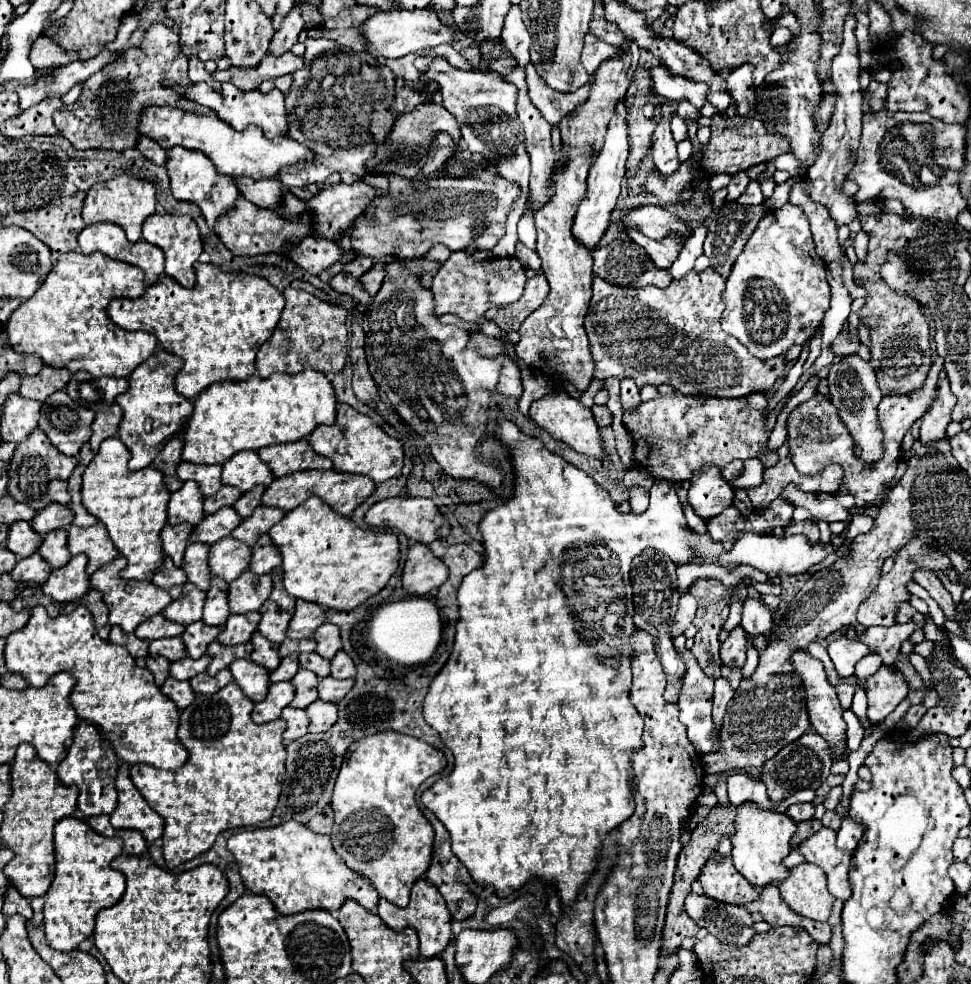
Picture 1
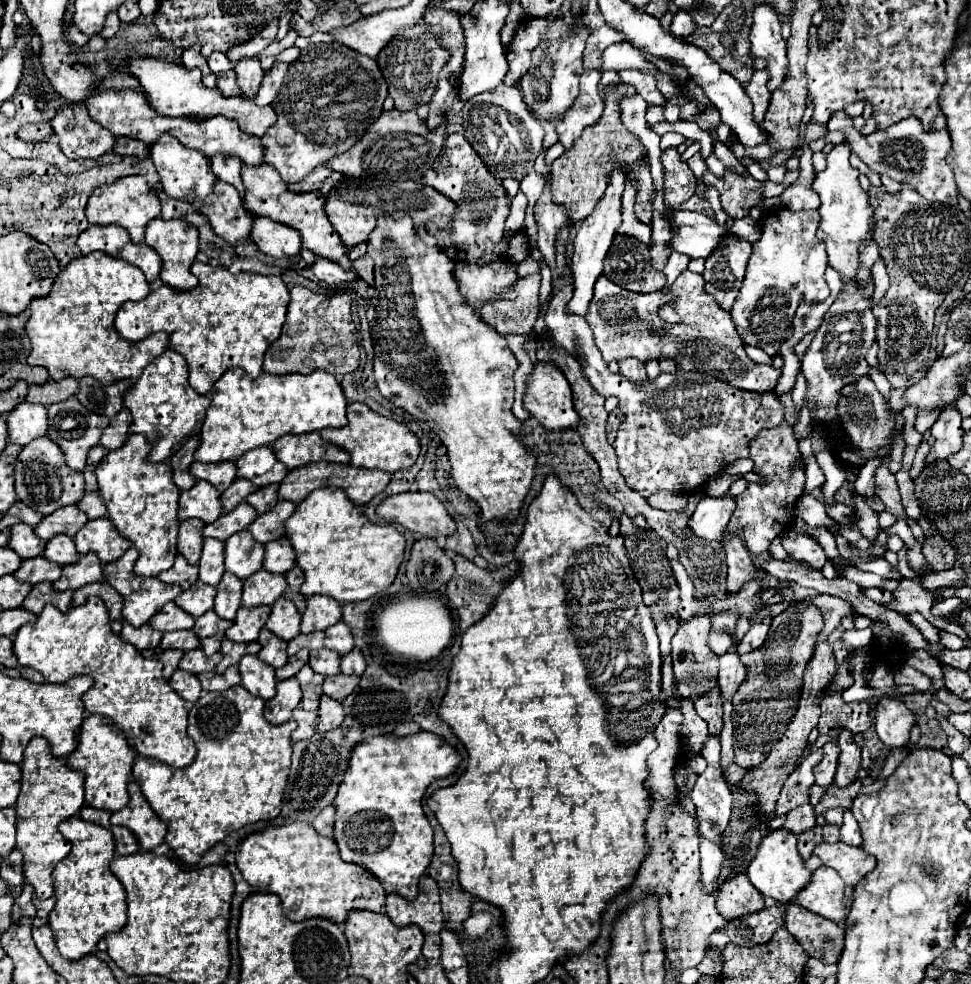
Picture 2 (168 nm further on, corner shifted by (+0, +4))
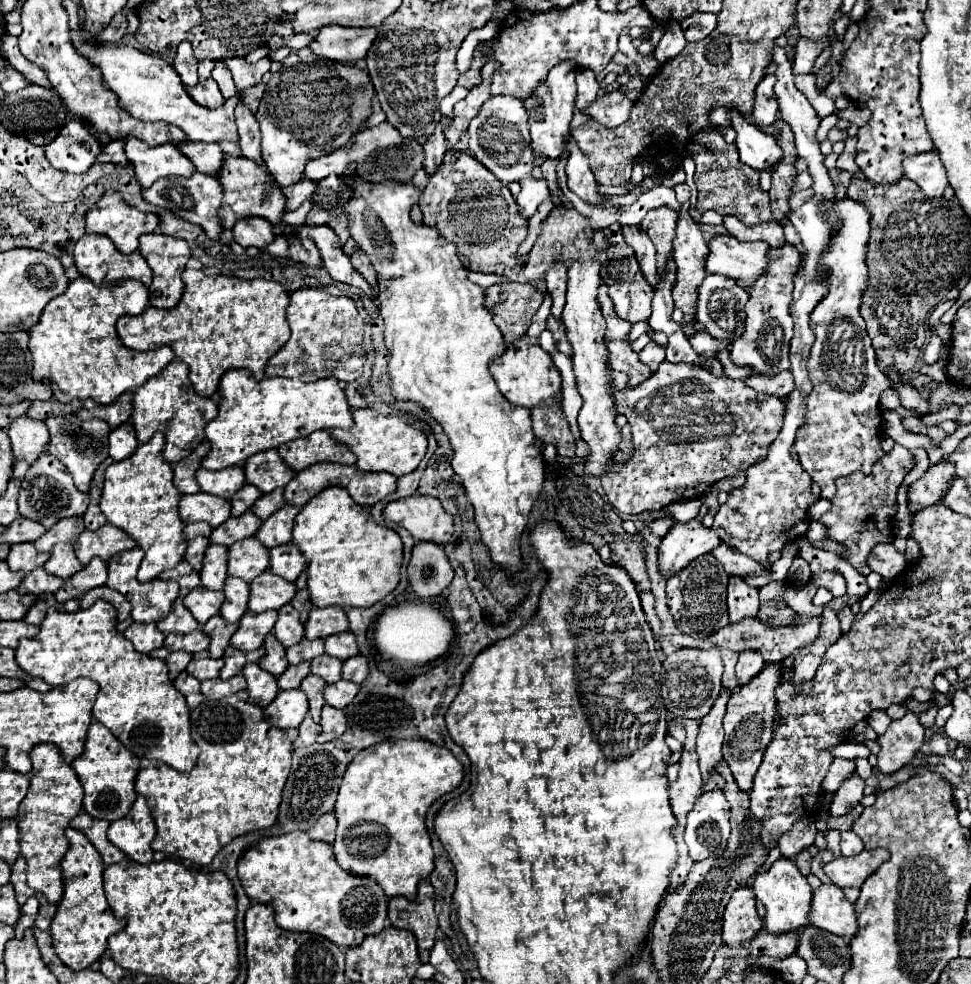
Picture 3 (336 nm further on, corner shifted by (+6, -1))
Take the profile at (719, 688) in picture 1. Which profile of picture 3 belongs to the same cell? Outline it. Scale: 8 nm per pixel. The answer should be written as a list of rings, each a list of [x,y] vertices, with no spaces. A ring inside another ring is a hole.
[[[721,790],[705,792],[695,808],[687,816],[685,842],[693,862],[709,856],[721,856],[727,850],[731,826],[729,826],[729,802]]]

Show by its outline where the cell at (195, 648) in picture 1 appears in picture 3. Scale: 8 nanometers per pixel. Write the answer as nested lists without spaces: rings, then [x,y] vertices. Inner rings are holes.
[[[213,616],[205,626],[203,630],[209,634],[211,638],[211,644],[209,644],[209,654],[211,658],[221,658],[225,648],[229,646],[229,640],[231,636],[237,632],[237,624],[229,624],[225,622],[221,616]]]

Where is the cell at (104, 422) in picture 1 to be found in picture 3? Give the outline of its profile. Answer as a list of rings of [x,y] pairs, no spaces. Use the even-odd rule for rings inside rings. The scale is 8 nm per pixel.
[[[123,424],[109,434],[109,456],[113,460],[125,460],[137,450],[139,442],[135,432],[131,432],[129,424]]]

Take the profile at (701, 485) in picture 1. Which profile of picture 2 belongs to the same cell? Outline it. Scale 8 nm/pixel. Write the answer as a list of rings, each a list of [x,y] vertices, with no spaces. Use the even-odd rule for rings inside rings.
[[[705,495],[699,503],[697,509],[693,513],[693,517],[689,519],[689,527],[703,539],[713,541],[713,539],[721,539],[729,517],[735,509],[735,499],[729,495],[723,497],[711,497]]]

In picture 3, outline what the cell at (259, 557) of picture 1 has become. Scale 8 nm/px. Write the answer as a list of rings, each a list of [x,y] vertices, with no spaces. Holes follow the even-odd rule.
[[[293,542],[271,550],[271,568],[269,570],[273,574],[277,574],[289,582],[295,582],[305,568],[307,568],[307,560],[303,558],[301,550]]]

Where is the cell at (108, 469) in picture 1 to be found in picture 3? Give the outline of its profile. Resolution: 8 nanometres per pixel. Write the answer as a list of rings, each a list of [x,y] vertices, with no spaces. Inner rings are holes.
[[[157,432],[151,442],[141,444],[137,452],[121,462],[113,462],[105,472],[105,486],[101,496],[101,510],[107,516],[107,522],[129,532],[135,538],[139,548],[145,552],[145,558],[139,566],[139,582],[155,580],[163,570],[175,568],[187,550],[187,538],[183,534],[183,520],[179,516],[181,492],[173,484],[171,464],[163,458],[165,434]]]

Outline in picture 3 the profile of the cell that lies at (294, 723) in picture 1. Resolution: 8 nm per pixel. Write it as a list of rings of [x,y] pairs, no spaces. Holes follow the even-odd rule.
[[[307,716],[307,718],[301,722],[301,726],[299,726],[299,738],[293,742],[293,746],[295,746],[295,748],[311,746],[311,744],[317,740],[319,732],[321,732],[321,726],[319,726],[319,724],[315,724],[315,722],[313,722],[313,718],[309,718],[309,716]]]

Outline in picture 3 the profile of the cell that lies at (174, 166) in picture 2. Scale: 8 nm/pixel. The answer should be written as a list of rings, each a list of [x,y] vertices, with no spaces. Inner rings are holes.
[[[125,136],[125,154],[129,158],[129,162],[133,164],[135,168],[135,176],[139,180],[139,184],[143,188],[149,188],[155,180],[159,178],[165,178],[165,176],[191,176],[195,172],[195,166],[191,164],[191,160],[187,156],[183,156],[179,152],[179,148],[175,144],[163,144],[163,146],[145,146],[145,142],[133,138],[133,136]]]

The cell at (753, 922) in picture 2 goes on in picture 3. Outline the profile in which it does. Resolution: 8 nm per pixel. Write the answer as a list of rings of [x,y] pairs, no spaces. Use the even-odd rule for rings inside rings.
[[[761,930],[761,934],[757,934],[757,938],[753,942],[749,942],[749,950],[751,950],[751,958],[757,956],[771,956],[771,958],[787,958],[791,954],[795,954],[799,944],[799,934],[769,934],[767,930]]]

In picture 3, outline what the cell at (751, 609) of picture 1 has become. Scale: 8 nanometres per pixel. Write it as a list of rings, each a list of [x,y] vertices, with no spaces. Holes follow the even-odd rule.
[[[739,654],[739,662],[735,668],[735,676],[737,676],[737,684],[745,686],[747,682],[751,682],[761,670],[765,668],[765,662],[761,662],[761,654]]]

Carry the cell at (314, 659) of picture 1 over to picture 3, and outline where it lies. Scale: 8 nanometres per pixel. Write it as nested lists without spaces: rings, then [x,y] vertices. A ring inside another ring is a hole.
[[[323,654],[323,656],[317,656],[311,660],[311,674],[321,676],[321,678],[325,678],[325,682],[333,684],[333,682],[341,680],[341,666],[343,666],[341,660],[337,660],[329,654]]]

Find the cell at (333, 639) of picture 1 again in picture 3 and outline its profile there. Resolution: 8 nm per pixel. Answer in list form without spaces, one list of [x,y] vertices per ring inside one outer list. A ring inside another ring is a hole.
[[[341,632],[341,634],[329,636],[325,640],[325,652],[339,660],[349,660],[349,658],[357,656],[359,648],[357,648],[357,640],[355,640],[353,632]]]

